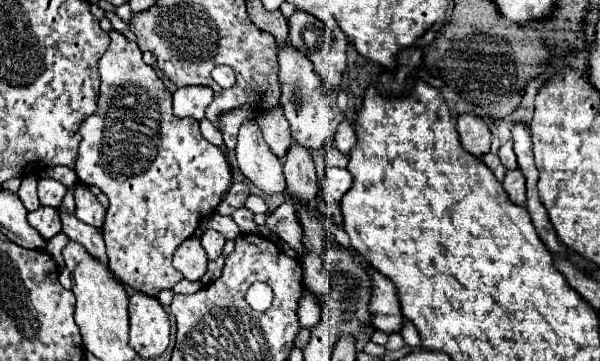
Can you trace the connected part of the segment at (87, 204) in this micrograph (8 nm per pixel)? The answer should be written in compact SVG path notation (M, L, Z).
M77 182L73 190L75 190L75 204L77 204L75 216L85 224L101 228L105 218L105 208L99 204L97 196L93 196L89 186L83 182Z

